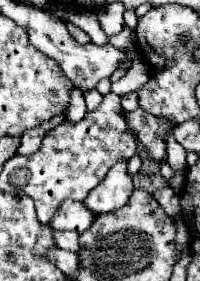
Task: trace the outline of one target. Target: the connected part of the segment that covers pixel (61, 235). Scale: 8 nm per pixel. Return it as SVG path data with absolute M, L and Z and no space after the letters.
M54 232L54 240L56 240L56 246L58 246L58 248L70 250L70 252L74 252L74 254L80 252L80 246L78 246L78 232L74 232L74 234L68 234L68 232Z

